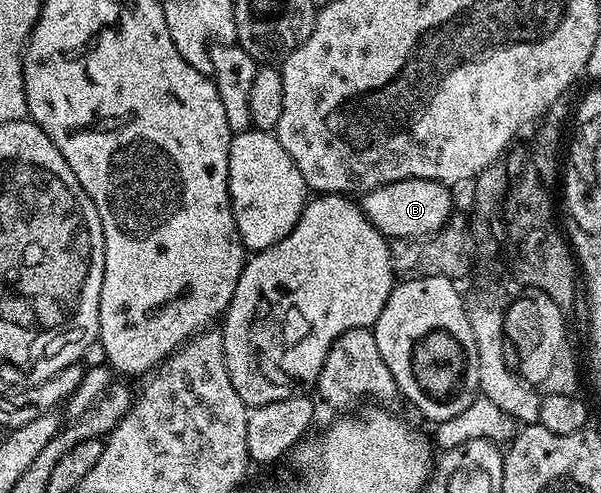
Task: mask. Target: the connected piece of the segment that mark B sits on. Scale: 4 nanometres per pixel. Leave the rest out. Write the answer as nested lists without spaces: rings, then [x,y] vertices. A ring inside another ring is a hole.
[[[410,178],[402,182],[390,182],[386,186],[378,186],[372,192],[363,193],[359,205],[368,221],[386,238],[416,240],[419,236],[429,236],[448,223],[454,212],[452,196],[448,192],[451,192],[449,185]]]

